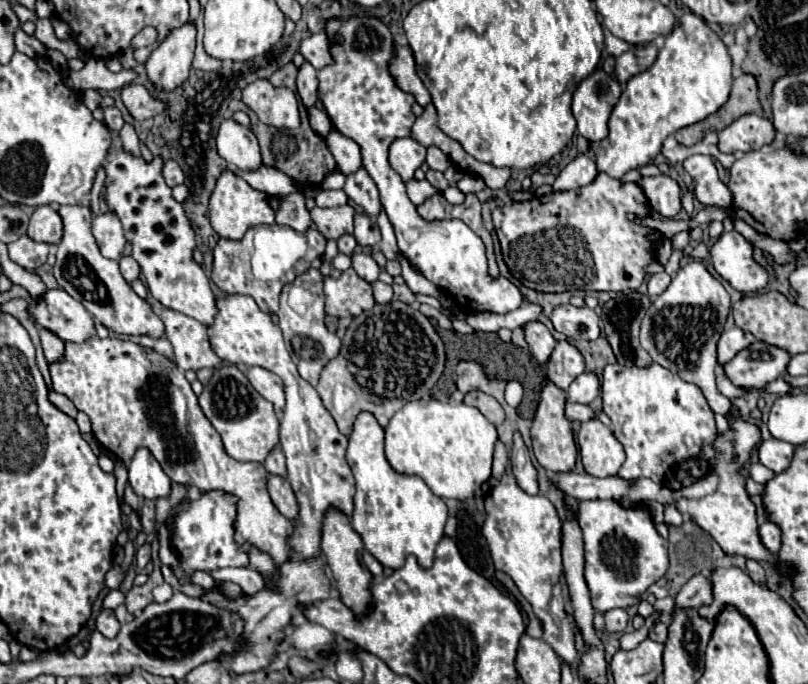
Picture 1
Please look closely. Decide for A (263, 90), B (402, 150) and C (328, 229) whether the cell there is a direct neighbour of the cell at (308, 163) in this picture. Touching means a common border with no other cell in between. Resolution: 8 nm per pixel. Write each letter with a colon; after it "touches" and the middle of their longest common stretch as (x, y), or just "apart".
A: touches (278, 127)
B: apart
C: apart

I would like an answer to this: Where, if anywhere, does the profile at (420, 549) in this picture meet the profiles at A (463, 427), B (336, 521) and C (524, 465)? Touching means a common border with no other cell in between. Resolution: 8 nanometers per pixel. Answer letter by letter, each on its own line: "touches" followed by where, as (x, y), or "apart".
A: touches (406, 473)
B: touches (358, 533)
C: apart

